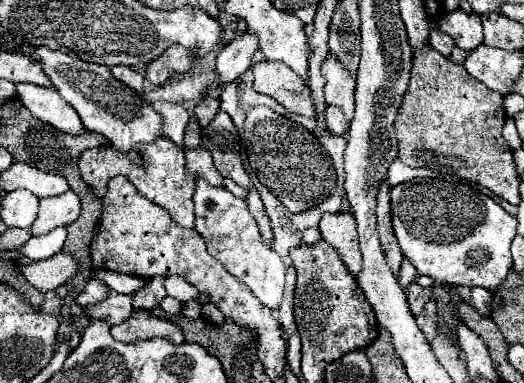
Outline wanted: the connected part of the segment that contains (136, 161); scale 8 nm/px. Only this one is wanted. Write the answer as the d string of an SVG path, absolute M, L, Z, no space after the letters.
M158 137L152 143L142 143L136 145L130 153L120 153L114 147L106 145L106 147L98 147L98 149L88 149L82 153L80 161L78 161L82 179L92 187L92 191L96 195L104 195L106 193L106 185L112 177L116 175L124 175L130 179L130 183L152 203L160 205L162 209L166 209L170 213L170 217L186 229L194 229L194 203L192 203L192 195L194 195L194 187L196 187L196 179L192 173L188 173L186 167L186 159L184 159L184 149L178 147L174 141L170 141L168 137Z

